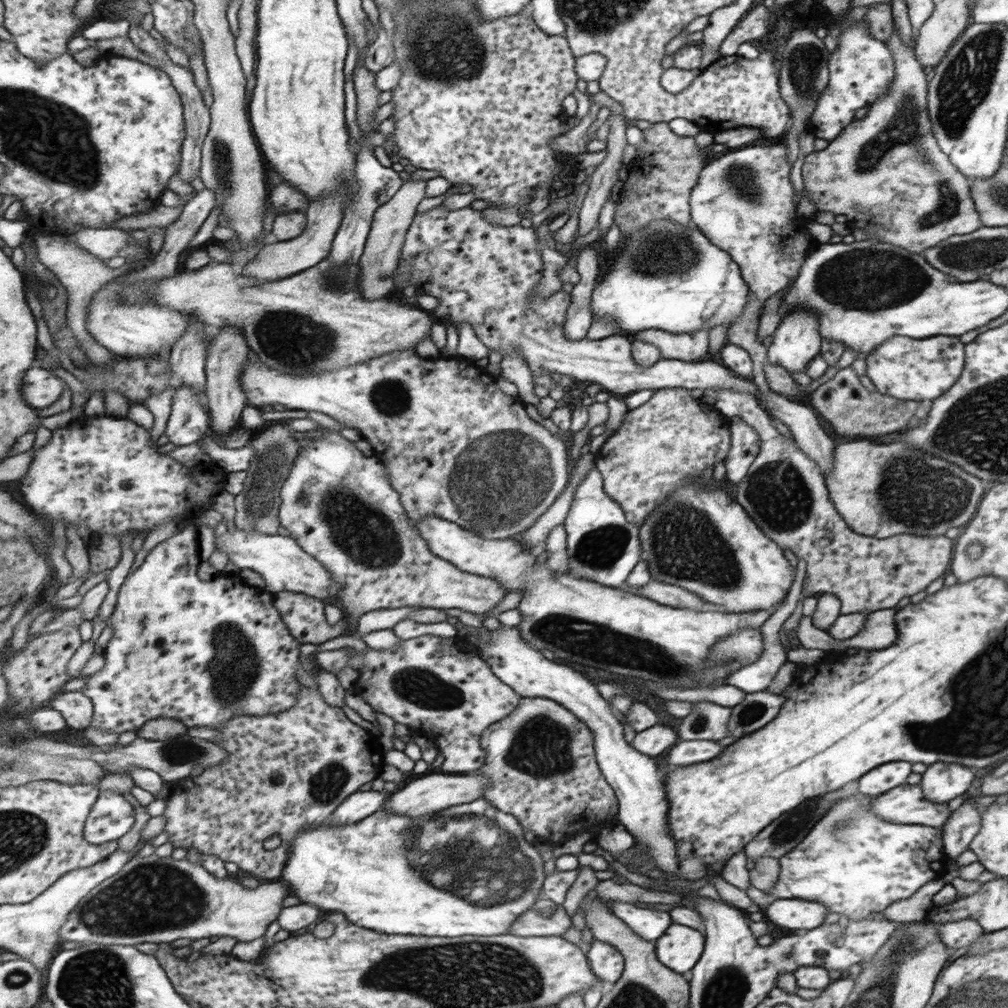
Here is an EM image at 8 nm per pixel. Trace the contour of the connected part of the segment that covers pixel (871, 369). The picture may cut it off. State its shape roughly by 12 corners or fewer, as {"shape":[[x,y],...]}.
{"shape":[[896,336],[863,357],[881,394],[933,400],[964,363],[959,337]]}

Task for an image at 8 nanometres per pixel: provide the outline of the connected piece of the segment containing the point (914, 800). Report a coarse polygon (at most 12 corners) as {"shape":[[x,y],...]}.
{"shape":[[906,782],[872,797],[885,822],[943,827],[947,804]]}

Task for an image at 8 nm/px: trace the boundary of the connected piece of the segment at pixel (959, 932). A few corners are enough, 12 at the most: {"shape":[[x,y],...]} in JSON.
{"shape":[[971,919],[935,923],[944,945],[963,949],[983,930]]}

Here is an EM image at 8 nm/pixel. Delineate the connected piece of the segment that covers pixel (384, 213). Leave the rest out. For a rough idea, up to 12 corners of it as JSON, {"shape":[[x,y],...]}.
{"shape":[[407,180],[375,214],[359,290],[369,300],[395,285],[400,256],[425,198]]}

